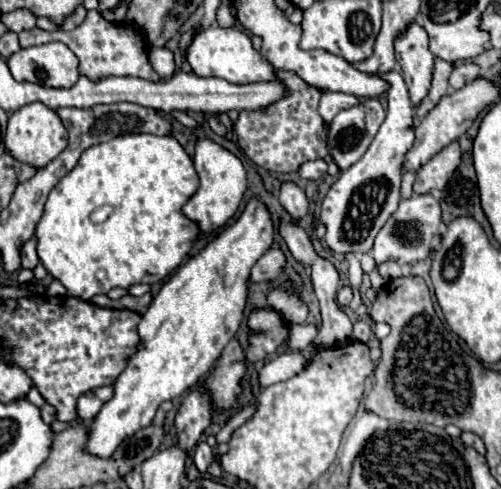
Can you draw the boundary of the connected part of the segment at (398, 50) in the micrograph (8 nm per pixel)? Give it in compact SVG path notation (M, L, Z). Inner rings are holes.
M411 22L407 26L407 32L395 38L395 60L401 66L401 74L415 106L427 96L433 74L435 58L429 52L427 42L427 32L417 22Z

